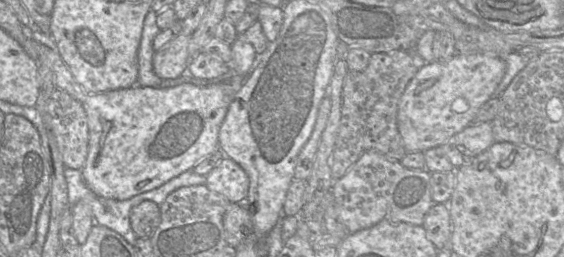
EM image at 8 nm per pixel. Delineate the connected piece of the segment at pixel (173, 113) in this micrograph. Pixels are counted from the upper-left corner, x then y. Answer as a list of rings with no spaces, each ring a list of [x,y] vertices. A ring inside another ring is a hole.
[[[23,27],[23,33],[16,40],[37,64],[46,65],[52,71],[59,90],[66,91],[82,104],[88,119],[89,144],[81,172],[86,184],[96,195],[116,200],[129,199],[158,188],[179,174],[192,170],[198,161],[219,149],[219,129],[233,98],[233,91],[226,82],[218,80],[203,86],[183,83],[168,88],[135,85],[87,93],[76,81],[58,50],[36,40],[30,28]]]

